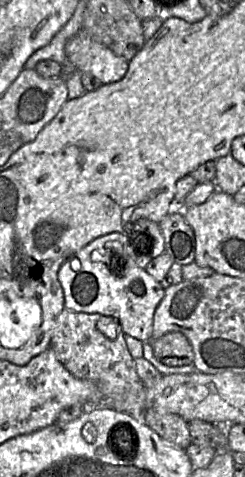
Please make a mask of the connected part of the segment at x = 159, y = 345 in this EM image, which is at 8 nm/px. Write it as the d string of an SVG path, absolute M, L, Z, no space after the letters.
M173 331L151 340L154 355L170 367L194 363L194 350L188 338L181 332Z

